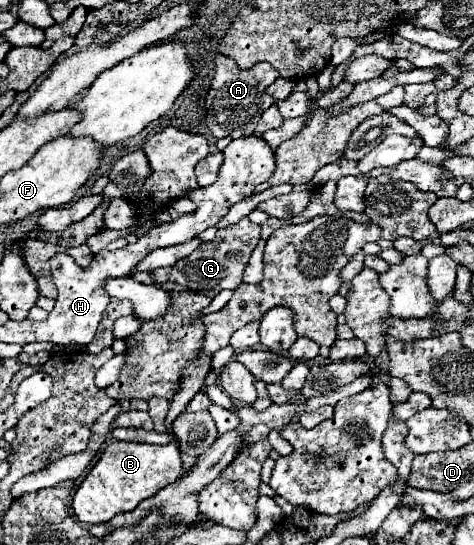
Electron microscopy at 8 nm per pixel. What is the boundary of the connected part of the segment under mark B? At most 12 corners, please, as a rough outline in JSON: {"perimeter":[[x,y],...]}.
{"perimeter":[[110,444],[72,510],[108,522],[184,474],[178,444]]}

